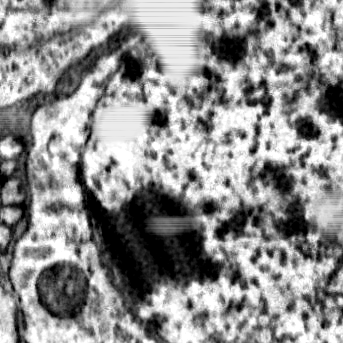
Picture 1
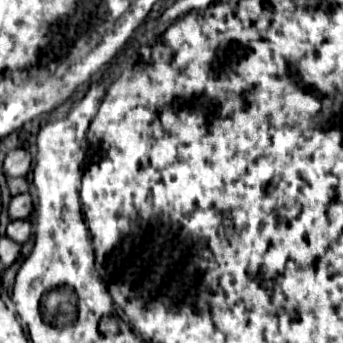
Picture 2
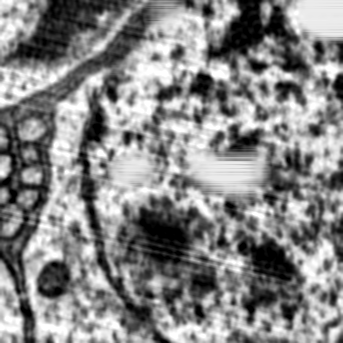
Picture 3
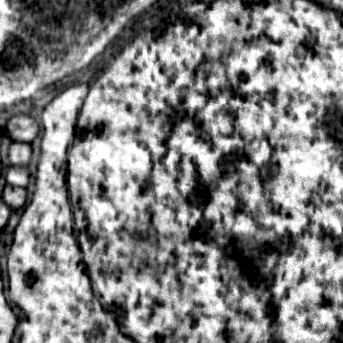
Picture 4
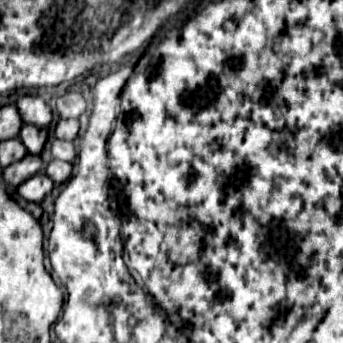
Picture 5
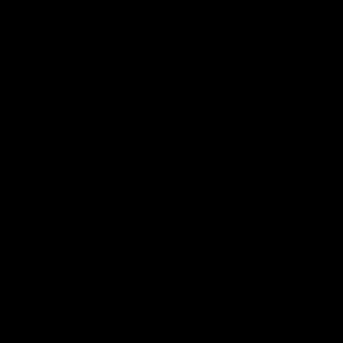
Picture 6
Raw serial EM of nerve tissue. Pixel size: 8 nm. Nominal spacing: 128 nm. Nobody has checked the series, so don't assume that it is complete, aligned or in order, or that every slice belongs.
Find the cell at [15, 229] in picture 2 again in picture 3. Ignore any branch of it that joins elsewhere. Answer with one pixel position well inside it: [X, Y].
[27, 198]

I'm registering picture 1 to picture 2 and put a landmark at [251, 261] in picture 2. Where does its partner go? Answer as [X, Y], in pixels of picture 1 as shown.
[251, 245]

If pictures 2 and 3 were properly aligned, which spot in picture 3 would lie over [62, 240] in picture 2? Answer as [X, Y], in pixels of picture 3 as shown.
[63, 217]

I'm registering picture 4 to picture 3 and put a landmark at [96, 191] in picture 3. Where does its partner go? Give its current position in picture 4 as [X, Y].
[75, 199]

